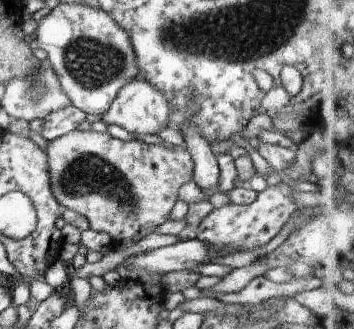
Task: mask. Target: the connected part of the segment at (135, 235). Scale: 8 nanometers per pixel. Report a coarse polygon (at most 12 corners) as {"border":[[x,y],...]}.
{"border":[[109,132],[49,141],[51,191],[111,249],[169,219],[194,161]]}

